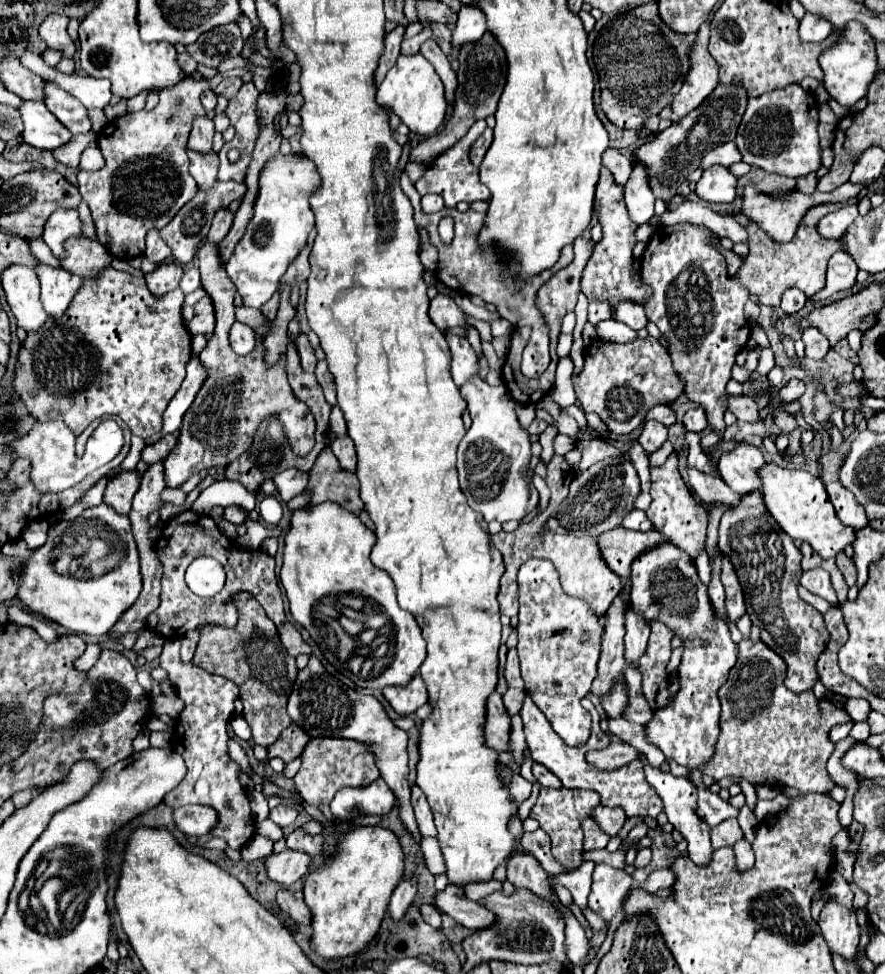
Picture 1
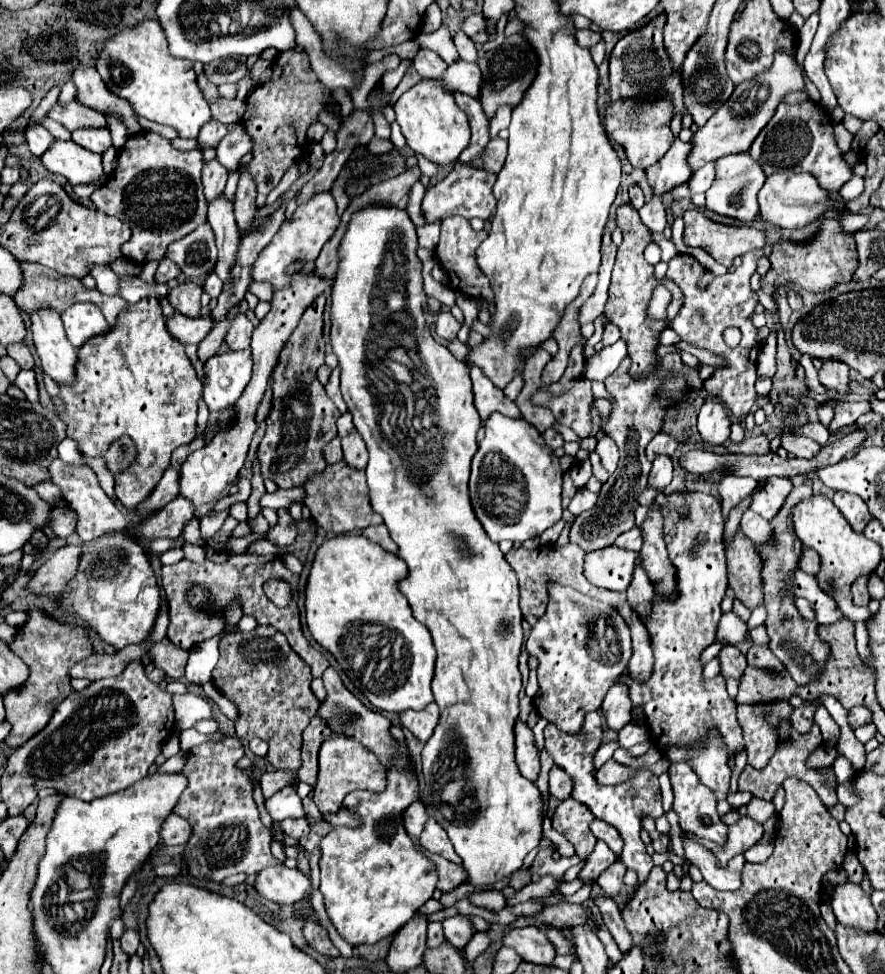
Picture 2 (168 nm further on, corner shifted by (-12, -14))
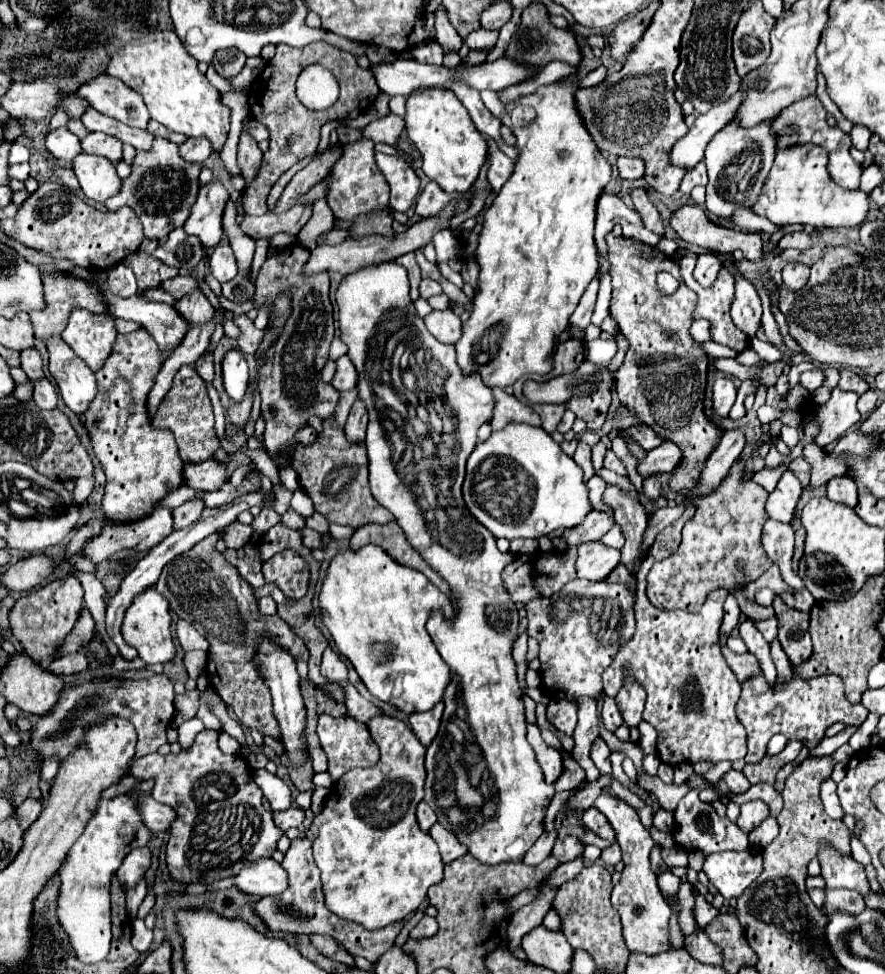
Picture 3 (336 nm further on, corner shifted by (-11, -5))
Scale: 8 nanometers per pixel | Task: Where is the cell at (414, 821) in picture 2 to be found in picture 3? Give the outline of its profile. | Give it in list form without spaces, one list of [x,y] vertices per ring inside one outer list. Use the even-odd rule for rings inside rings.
[[[421,800],[421,802],[417,804],[417,822],[419,822],[419,828],[421,828],[423,832],[427,832],[427,830],[437,822],[435,812],[429,808],[429,804],[427,804],[425,800]]]

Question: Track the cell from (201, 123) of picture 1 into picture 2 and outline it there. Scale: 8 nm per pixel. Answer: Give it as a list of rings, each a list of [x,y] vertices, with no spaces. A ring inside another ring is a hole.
[[[214,159],[204,163],[204,171],[202,171],[202,183],[204,183],[204,195],[208,199],[208,203],[212,199],[218,199],[218,195],[222,195],[224,185],[228,179],[228,171]]]

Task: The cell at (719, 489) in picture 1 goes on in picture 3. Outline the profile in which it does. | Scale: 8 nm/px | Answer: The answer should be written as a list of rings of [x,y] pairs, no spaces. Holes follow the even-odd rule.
[[[771,518],[765,520],[761,544],[763,544],[767,556],[771,558],[771,562],[775,566],[779,566],[783,580],[791,588],[801,590],[803,588],[803,580],[791,568],[791,560],[793,560],[793,538],[795,538],[795,532],[793,532],[791,524],[781,524],[781,522],[771,520]]]

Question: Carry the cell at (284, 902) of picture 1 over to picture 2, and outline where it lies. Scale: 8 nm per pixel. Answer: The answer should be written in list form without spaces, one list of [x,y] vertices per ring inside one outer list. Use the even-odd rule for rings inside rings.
[[[306,921],[304,923],[304,937],[308,941],[310,947],[314,947],[318,953],[322,955],[328,955],[328,957],[338,957],[338,949],[332,945],[330,937],[328,937],[328,931],[324,927],[318,927],[318,923],[312,923],[312,921]]]

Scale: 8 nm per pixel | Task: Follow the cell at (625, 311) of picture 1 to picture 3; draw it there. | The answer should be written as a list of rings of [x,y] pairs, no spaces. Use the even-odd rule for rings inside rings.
[[[705,320],[693,322],[693,326],[689,328],[689,334],[691,334],[691,338],[697,340],[697,342],[707,342],[707,340],[711,340],[711,338],[709,338],[709,322],[705,322]]]

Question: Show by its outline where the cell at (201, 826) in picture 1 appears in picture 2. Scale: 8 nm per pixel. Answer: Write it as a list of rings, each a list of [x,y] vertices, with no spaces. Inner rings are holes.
[[[170,813],[162,825],[160,839],[164,845],[184,845],[192,835],[192,827],[186,819],[180,819],[180,815]]]

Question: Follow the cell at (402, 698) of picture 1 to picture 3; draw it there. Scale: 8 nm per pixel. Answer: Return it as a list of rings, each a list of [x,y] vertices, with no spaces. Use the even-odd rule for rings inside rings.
[[[437,702],[433,710],[409,714],[409,724],[423,746],[429,746],[429,742],[435,738],[439,722],[441,722],[441,714],[443,714],[443,702]]]

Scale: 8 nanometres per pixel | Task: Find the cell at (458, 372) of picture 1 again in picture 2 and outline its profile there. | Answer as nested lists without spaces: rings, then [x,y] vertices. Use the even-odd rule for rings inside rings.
[[[472,367],[470,375],[472,375],[472,385],[474,385],[474,401],[476,401],[476,409],[480,413],[482,425],[486,425],[488,415],[492,415],[496,411],[502,413],[502,415],[514,417],[514,419],[522,417],[522,413],[518,411],[516,403],[506,399],[506,395],[498,387],[494,387],[490,383],[490,379],[484,377],[478,367]]]

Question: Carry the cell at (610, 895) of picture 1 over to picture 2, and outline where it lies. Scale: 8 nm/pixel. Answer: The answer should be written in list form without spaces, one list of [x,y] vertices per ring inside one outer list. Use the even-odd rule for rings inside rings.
[[[616,861],[614,865],[610,865],[608,867],[608,871],[604,871],[602,875],[600,875],[600,879],[598,879],[598,885],[610,895],[610,897],[614,897],[618,891],[620,891],[620,887],[624,885],[624,873],[626,873],[626,867],[620,863],[620,861]]]

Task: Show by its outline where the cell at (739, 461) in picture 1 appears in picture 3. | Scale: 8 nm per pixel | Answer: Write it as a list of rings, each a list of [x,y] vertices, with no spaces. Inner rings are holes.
[[[783,472],[781,480],[777,482],[775,490],[769,494],[765,502],[765,512],[769,518],[779,520],[779,522],[791,522],[793,510],[801,498],[803,486],[801,482],[793,476],[793,472]]]

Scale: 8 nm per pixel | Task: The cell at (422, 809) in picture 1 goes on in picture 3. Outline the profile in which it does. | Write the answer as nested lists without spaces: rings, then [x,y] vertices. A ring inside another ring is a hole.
[[[433,824],[431,830],[429,830],[429,836],[437,842],[437,846],[441,850],[441,856],[443,856],[443,862],[451,862],[455,858],[461,858],[467,852],[467,846],[463,846],[455,838],[455,834],[445,830],[441,824]]]

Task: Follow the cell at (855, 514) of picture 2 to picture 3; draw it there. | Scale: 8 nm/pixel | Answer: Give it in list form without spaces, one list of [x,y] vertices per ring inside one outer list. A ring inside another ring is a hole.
[[[849,476],[831,478],[831,480],[827,482],[827,496],[829,496],[829,500],[839,502],[839,504],[845,504],[845,506],[849,506],[849,508],[855,508],[857,502],[859,502],[857,484],[855,484]]]

